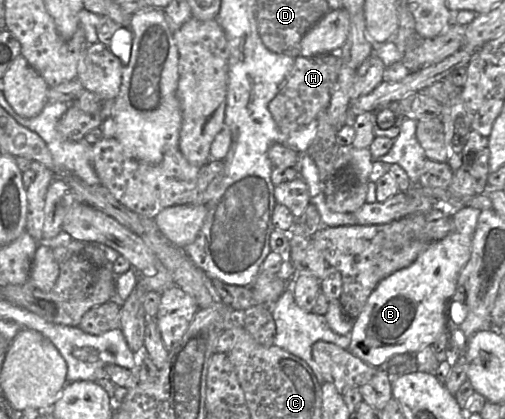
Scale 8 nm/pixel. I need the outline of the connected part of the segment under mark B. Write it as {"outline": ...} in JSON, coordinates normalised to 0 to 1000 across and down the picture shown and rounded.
{"outline":[[[917,489],[899,511],[899,547],[877,570],[857,578],[808,637],[792,642],[756,668],[733,702],[705,761],[693,795],[695,816],[687,831],[705,852],[741,878],[762,876],[780,847],[824,845],[844,826],[855,826],[885,783],[885,728],[895,716],[909,656],[935,604],[935,568],[943,551],[952,501]]]}

